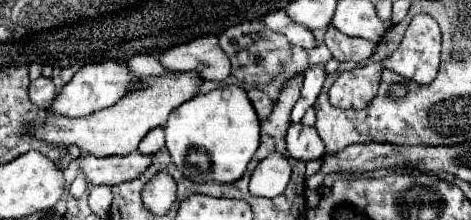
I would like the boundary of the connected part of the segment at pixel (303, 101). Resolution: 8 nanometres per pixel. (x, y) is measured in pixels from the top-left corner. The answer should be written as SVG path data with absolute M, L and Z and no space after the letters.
M315 65L315 67L309 67L305 71L305 83L303 83L303 93L299 97L299 101L295 103L293 111L291 111L291 121L293 123L299 123L305 115L305 111L309 107L315 105L315 99L319 97L321 89L323 89L323 79L325 79L325 71L323 71L323 65Z

